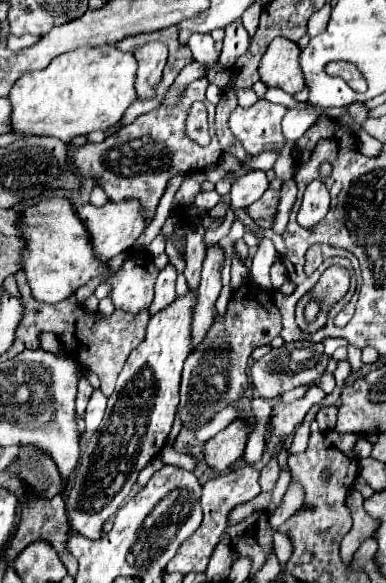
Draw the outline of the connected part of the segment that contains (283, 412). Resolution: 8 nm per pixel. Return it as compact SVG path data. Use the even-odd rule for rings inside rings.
M310 388L308 394L292 404L284 404L284 402L278 402L274 406L274 418L272 418L272 432L270 432L270 438L268 438L268 448L274 450L274 446L282 440L282 436L288 436L290 432L294 432L294 428L298 426L298 422L304 420L306 412L320 404L322 400L326 398L326 394L320 390L320 388Z

